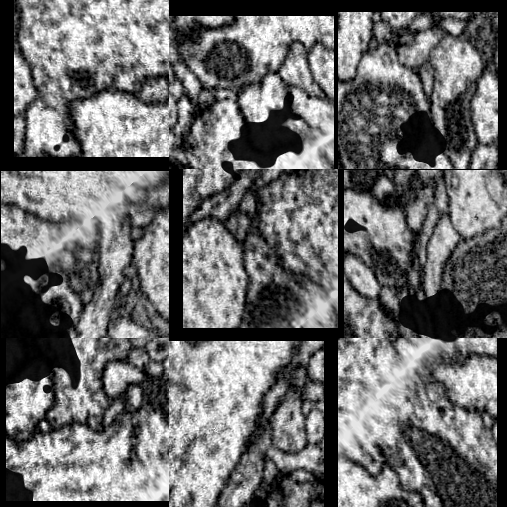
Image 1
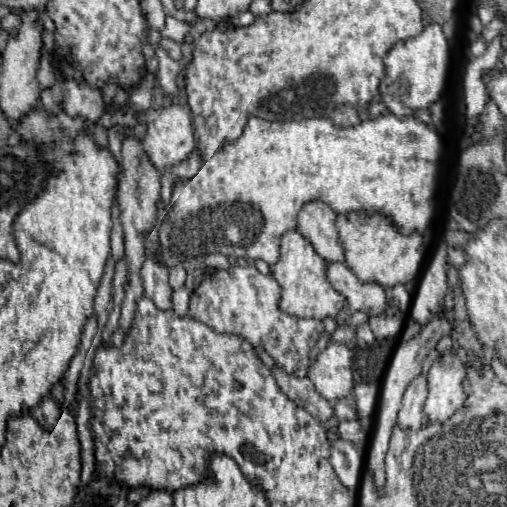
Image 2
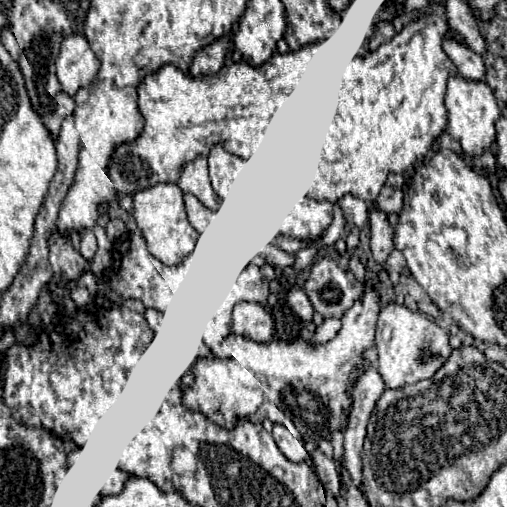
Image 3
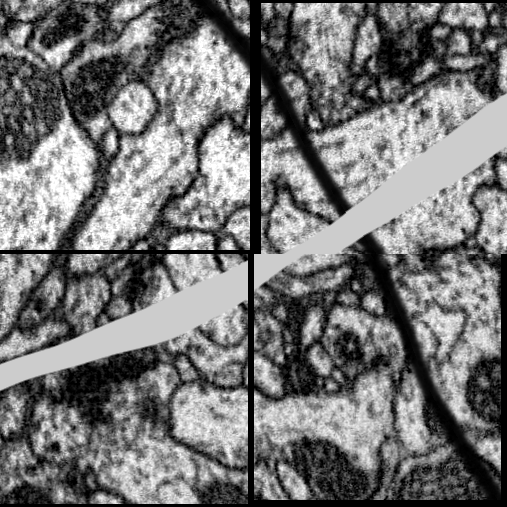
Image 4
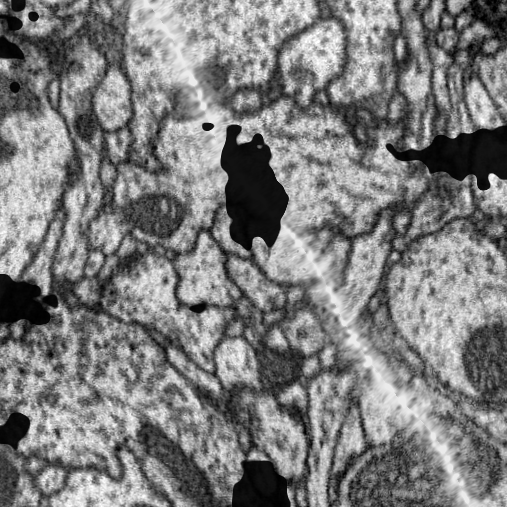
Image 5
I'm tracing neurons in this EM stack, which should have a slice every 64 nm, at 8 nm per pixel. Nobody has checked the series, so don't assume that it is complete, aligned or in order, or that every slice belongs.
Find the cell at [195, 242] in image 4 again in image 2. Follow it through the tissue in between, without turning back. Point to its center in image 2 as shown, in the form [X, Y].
[308, 295]

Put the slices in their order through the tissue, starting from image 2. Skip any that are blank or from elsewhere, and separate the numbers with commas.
2, 5, 1, 3, 4

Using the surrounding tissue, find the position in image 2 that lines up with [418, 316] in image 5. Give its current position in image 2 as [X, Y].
[496, 325]

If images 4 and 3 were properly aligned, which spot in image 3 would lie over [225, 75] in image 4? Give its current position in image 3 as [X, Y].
[164, 32]

